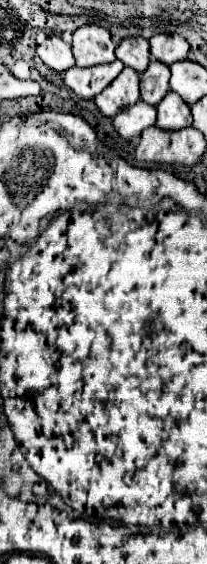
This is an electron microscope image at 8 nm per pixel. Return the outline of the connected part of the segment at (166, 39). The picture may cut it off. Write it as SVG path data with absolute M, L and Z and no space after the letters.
M158 34L158 36L150 38L152 58L166 64L166 66L170 66L174 62L180 62L180 60L186 60L188 50L190 50L188 42L178 34L172 34L172 36Z

